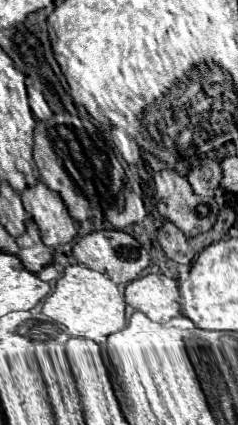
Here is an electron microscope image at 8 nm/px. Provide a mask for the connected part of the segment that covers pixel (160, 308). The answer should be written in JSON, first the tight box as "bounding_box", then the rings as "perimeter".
{"bounding_box":[125,275,179,323],"perimeter":[[[145,275],[131,283],[125,289],[125,303],[135,311],[145,313],[151,321],[167,323],[179,315],[179,289],[177,281],[165,275]]]}

